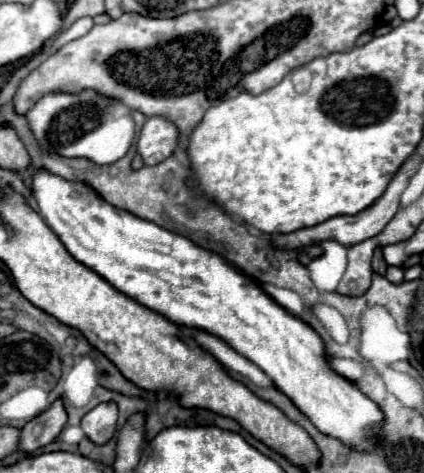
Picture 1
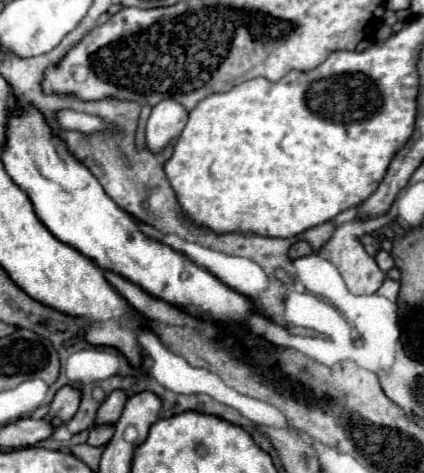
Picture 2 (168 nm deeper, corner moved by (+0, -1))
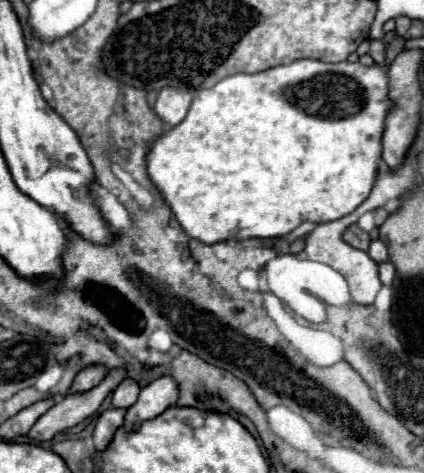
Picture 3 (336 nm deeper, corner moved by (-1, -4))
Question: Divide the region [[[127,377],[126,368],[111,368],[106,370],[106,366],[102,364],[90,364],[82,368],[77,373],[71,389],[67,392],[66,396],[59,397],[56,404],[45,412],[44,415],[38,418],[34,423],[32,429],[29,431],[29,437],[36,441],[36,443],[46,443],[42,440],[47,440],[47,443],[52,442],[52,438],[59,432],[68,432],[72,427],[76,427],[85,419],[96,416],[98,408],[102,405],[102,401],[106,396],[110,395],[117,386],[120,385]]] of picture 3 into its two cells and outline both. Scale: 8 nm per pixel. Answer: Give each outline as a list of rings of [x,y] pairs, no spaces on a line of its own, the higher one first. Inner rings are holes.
[[[98,363],[87,365],[77,373],[70,391],[74,393],[90,391],[94,388],[94,386],[98,386],[98,384],[102,383],[102,380],[104,380],[106,374],[106,366],[102,364]]]
[[[111,368],[101,384],[94,386],[87,392],[68,391],[66,396],[59,397],[56,404],[38,418],[29,437],[36,443],[52,442],[52,438],[59,432],[68,432],[85,419],[96,416],[98,408],[106,396],[110,395],[127,377],[126,368]]]

